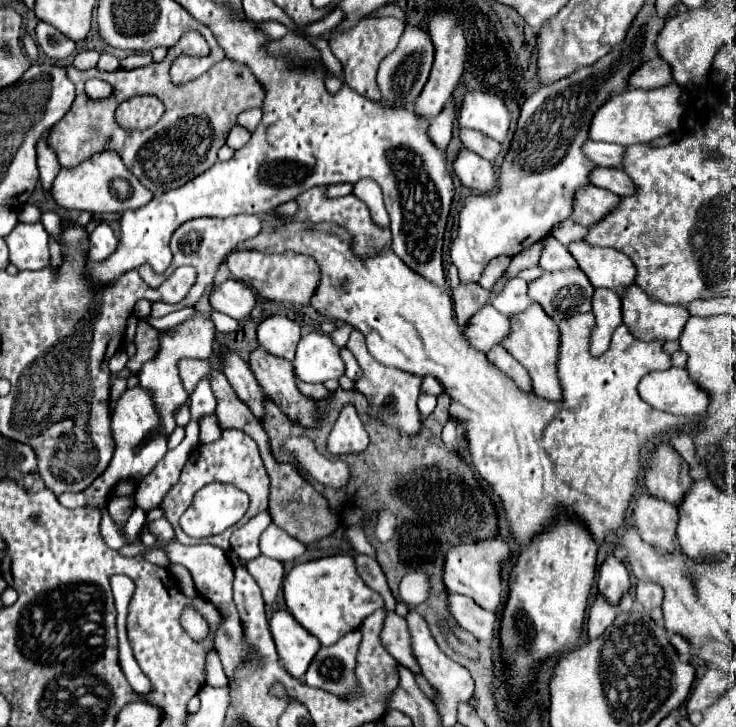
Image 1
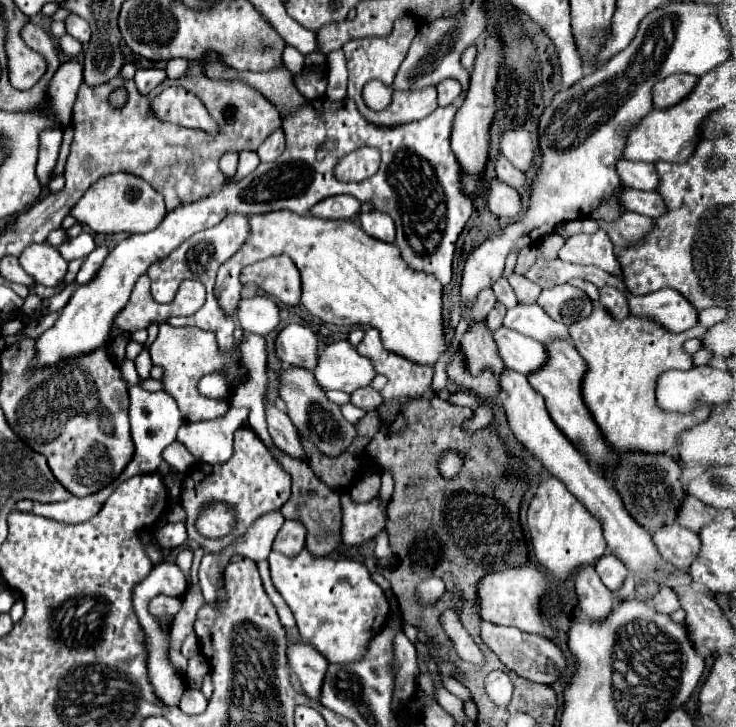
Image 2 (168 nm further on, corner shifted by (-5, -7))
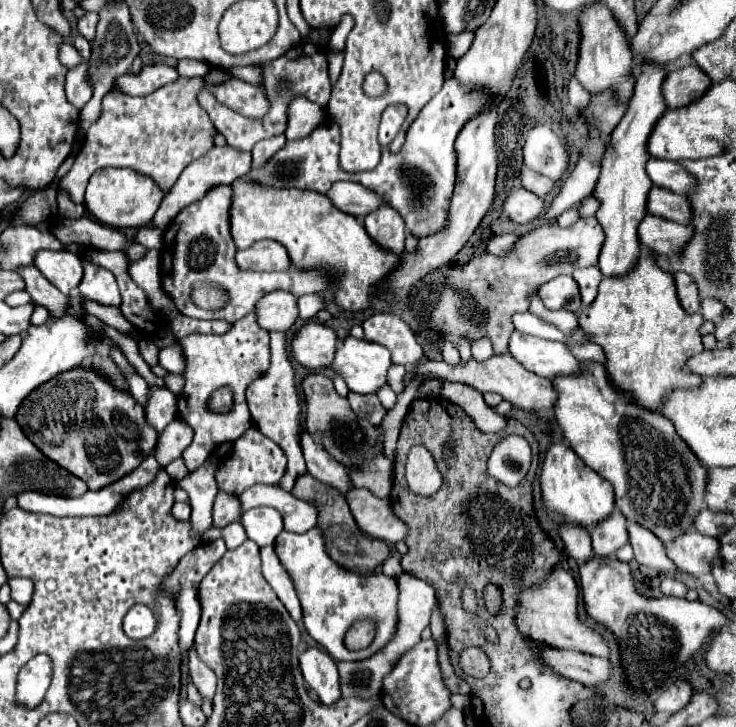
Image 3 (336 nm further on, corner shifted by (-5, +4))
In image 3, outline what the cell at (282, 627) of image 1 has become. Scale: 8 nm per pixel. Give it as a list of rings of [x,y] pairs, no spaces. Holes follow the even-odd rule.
[[[306,648],[300,654],[300,670],[310,688],[318,694],[318,700],[326,706],[338,702],[340,678],[336,670],[336,662],[320,648]]]

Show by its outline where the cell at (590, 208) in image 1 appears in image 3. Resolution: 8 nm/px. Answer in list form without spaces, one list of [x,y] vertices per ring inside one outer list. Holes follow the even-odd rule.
[[[646,214],[640,222],[638,236],[646,248],[652,248],[654,252],[664,256],[674,256],[674,252],[678,252],[678,248],[686,244],[684,240],[690,240],[690,226]]]

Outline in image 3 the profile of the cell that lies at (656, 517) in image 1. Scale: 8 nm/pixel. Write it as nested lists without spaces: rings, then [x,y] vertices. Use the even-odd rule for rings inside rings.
[[[686,532],[672,544],[666,544],[666,552],[680,572],[698,578],[710,572],[714,558],[718,558],[720,542],[700,532]]]

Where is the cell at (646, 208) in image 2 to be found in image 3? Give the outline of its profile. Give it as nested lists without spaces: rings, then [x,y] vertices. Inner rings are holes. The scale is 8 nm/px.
[[[652,186],[648,194],[648,212],[666,220],[674,220],[678,224],[690,224],[692,220],[692,208],[688,198],[658,186]]]

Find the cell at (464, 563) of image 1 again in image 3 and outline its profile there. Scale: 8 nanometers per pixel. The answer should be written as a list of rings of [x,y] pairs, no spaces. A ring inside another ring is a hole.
[[[554,568],[548,574],[548,578],[544,580],[544,584],[522,590],[518,594],[518,600],[520,600],[520,606],[518,606],[516,624],[530,638],[546,640],[546,644],[552,644],[558,648],[570,648],[574,652],[586,652],[590,656],[610,658],[610,648],[608,648],[608,642],[604,640],[604,636],[580,620],[578,586],[566,570]]]

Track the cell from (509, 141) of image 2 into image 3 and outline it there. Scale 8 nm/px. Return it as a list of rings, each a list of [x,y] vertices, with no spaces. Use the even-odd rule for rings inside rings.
[[[536,126],[528,132],[528,140],[524,146],[524,162],[528,168],[556,182],[566,174],[568,160],[570,154],[566,144],[550,126]]]

